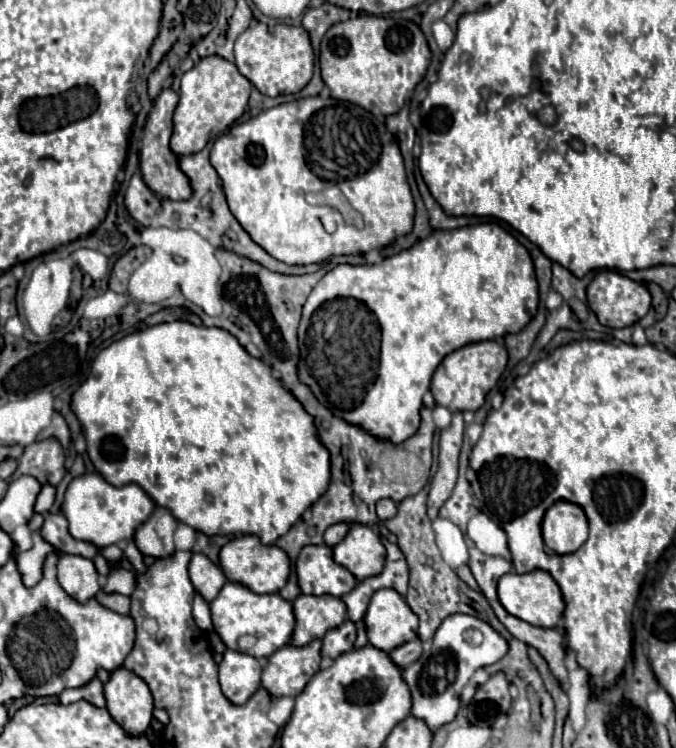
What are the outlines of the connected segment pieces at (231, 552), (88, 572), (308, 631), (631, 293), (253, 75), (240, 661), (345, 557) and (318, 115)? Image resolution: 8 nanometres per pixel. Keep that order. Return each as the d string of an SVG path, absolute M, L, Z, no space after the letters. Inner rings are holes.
M241 535L231 539L219 555L221 569L229 581L243 583L255 593L277 593L285 587L291 575L291 561L287 553L277 545L263 545L255 535Z
M61 555L57 565L57 579L67 595L81 603L95 597L101 589L93 561L79 555Z
M299 595L293 601L295 609L295 631L293 645L307 645L313 639L321 639L329 629L339 627L347 617L347 605L339 597L315 597L315 595Z
M599 271L587 287L587 301L589 301L591 311L597 315L599 323L603 323L611 329L635 325L641 317L647 315L647 311L651 307L651 295L649 295L647 287L617 271Z
M253 23L235 41L235 65L263 93L277 97L281 93L299 93L313 75L313 47L309 33L295 25Z
M227 649L219 665L219 683L231 703L243 705L261 685L261 665L247 653Z
M351 523L347 537L333 547L335 561L347 567L359 581L379 575L385 565L385 547L377 533L363 525Z
M315 95L261 111L257 117L237 123L227 133L219 135L211 149L211 165L217 169L223 181L229 209L239 225L271 257L287 265L321 263L333 255L363 255L371 249L389 245L413 229L415 205L405 177L399 143L395 135L387 131L383 119L349 101L337 101L329 95ZM331 185L339 187L349 203L363 213L363 229L346 224L341 213L330 206L310 202L309 193L319 193ZM325 221L336 223L337 228L333 233L325 231L322 223Z

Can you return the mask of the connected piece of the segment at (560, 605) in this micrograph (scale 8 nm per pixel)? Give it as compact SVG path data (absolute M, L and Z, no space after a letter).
M531 571L525 575L505 573L499 579L499 601L511 615L515 615L531 625L537 625L537 627L557 627L557 623L563 615L563 609L565 609L561 589L547 571Z

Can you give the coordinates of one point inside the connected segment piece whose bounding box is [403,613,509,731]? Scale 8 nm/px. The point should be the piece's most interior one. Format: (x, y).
(463, 643)

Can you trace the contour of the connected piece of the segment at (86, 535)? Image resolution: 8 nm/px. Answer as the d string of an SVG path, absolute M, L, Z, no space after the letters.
M83 473L75 477L69 483L65 491L65 501L61 505L61 513L69 521L69 533L75 539L91 541L97 547L107 547L119 541L131 541L135 529L143 521L147 521L153 509L155 503L139 485L129 483L123 487L113 487L99 473Z

